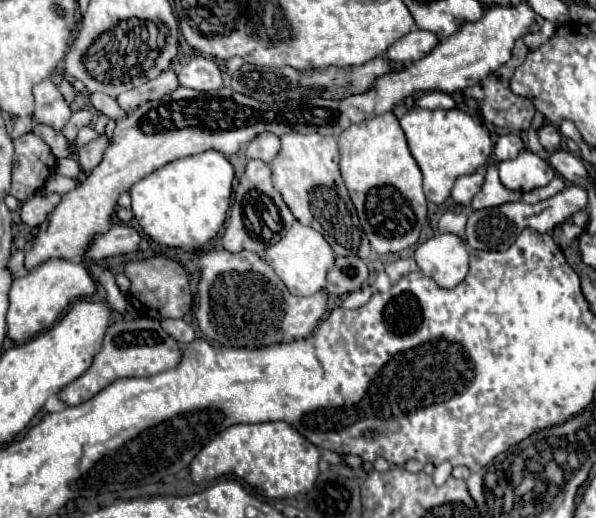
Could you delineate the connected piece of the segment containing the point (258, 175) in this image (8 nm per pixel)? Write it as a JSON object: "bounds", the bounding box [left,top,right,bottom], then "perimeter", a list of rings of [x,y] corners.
{"bounds":[222,161,294,255],"perimeter":[[[248,161],[246,165],[246,173],[238,179],[236,191],[234,191],[234,201],[230,205],[230,215],[226,219],[226,229],[224,229],[224,237],[222,237],[222,245],[226,251],[254,251],[258,255],[262,255],[262,251],[268,245],[274,245],[276,241],[280,241],[286,231],[292,227],[294,223],[294,215],[288,209],[288,205],[282,201],[282,195],[274,189],[272,185],[272,173],[270,167],[264,161]]]}

